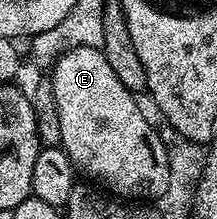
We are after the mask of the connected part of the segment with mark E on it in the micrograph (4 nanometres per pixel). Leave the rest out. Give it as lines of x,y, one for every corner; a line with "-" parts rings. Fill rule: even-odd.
72,46
54,59
48,81
56,96
60,112
60,145
75,167
94,178
102,178
101,185
109,193
123,200
158,200
166,193
170,183
170,157
166,145
160,140
155,123
149,122
138,107
139,99
130,93
112,72
97,46

